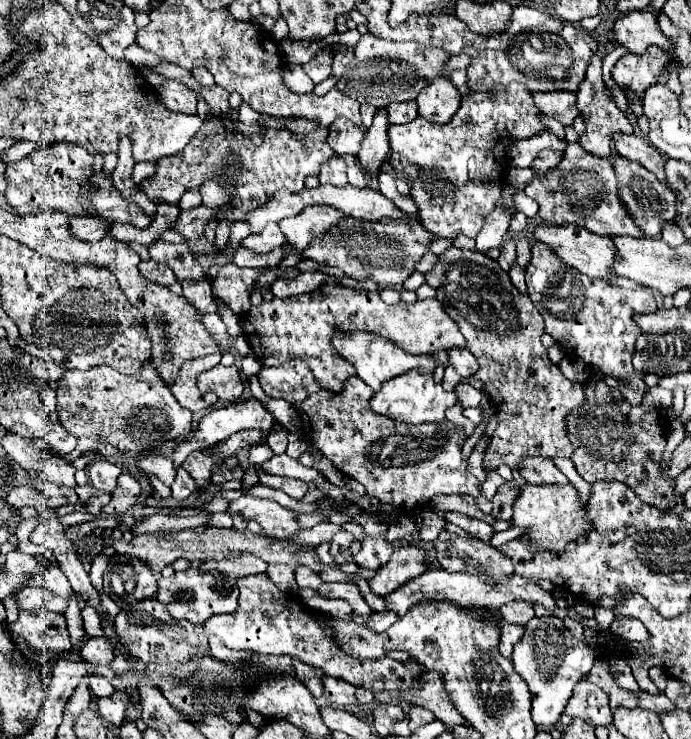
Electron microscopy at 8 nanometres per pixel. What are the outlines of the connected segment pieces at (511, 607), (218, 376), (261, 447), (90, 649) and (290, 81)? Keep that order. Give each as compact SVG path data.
M516 599L516 601L510 601L510 603L502 605L502 607L500 607L500 613L502 613L504 621L508 621L508 623L526 625L526 623L534 617L534 607L532 607L532 603L528 603L528 601Z
M216 365L214 369L200 373L198 387L200 387L200 391L212 391L220 399L230 401L230 403L238 401L242 397L242 391L244 391L240 371L234 365L230 365L230 367Z
M258 443L250 449L250 463L256 463L256 465L262 465L266 459L270 459L274 453L272 449L266 445L266 443Z
M86 637L82 641L80 655L88 663L96 663L96 665L104 665L104 667L108 667L114 659L114 651L104 637L98 637L98 639L96 637Z
M286 65L282 71L282 77L294 93L312 93L314 89L312 79L302 71L300 65Z

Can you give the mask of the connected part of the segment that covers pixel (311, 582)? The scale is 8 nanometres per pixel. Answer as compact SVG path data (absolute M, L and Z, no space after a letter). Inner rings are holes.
M300 567L296 569L296 581L298 581L298 587L308 587L308 589L318 589L322 585L322 579L312 573L308 567Z

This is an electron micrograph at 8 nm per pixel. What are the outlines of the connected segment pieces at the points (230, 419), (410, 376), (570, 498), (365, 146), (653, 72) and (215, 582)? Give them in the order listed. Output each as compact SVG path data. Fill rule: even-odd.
M256 397L246 399L246 401L240 401L240 403L236 403L236 405L230 405L230 407L216 409L216 411L208 413L206 417L202 417L202 421L198 423L198 429L196 429L186 441L182 441L182 443L178 445L178 449L174 451L174 465L180 467L180 463L186 459L188 453L192 453L192 451L196 451L196 449L206 449L208 445L214 445L214 443L218 443L218 441L224 441L224 439L228 439L230 435L238 433L238 431L244 431L244 429L262 429L262 431L268 431L268 429L274 427L274 423L276 423L274 415L272 415Z
M408 371L400 377L394 377L392 381L386 381L378 393L374 393L370 405L376 413L386 415L390 419L420 425L420 423L440 423L444 421L444 411L456 403L456 395L446 391L440 383L434 381L432 373L420 373L420 371Z
M572 483L524 485L522 495L514 503L512 525L528 529L528 535L532 537L532 545L550 551L562 551L566 543L576 541L580 535L586 535L588 531L594 529L592 521L588 521L586 509L588 509L588 501L580 499L580 493Z
M378 109L376 117L374 117L372 125L366 129L366 137L360 145L358 161L366 169L368 183L372 185L372 189L378 189L378 169L380 169L382 161L388 157L388 127L390 127L388 111Z
M648 47L646 53L624 55L612 67L612 79L622 87L634 93L634 101L642 101L644 89L656 85L660 73L668 67L670 57L660 47Z
M186 569L176 571L172 577L160 577L156 599L172 613L178 609L178 619L190 619L194 625L202 625L212 615L234 613L238 607L238 589L236 585L230 585L228 575L220 571Z

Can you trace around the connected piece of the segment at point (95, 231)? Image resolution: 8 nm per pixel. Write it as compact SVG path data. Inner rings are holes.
M68 217L68 219L70 219L70 231L78 239L93 244L108 235L110 225L114 223L112 219L104 219L102 217Z

